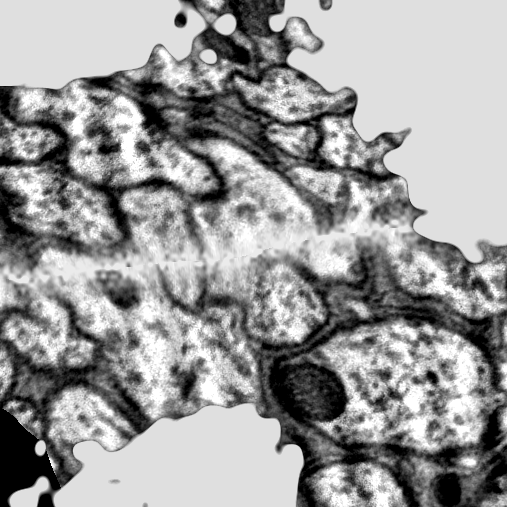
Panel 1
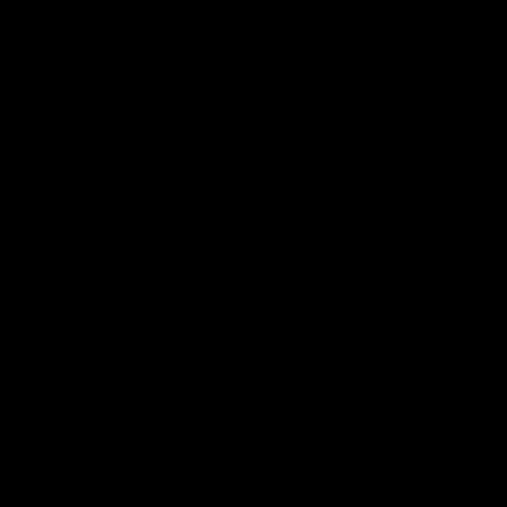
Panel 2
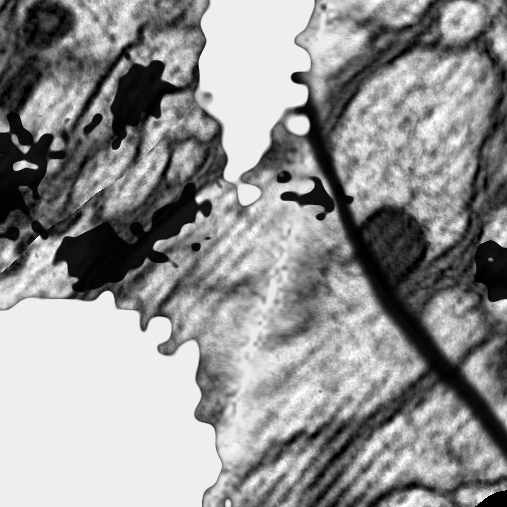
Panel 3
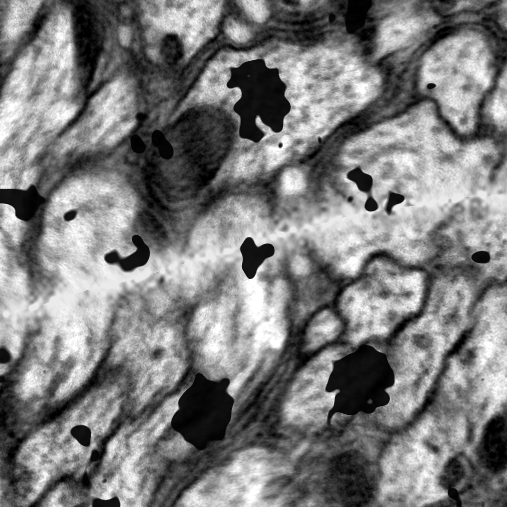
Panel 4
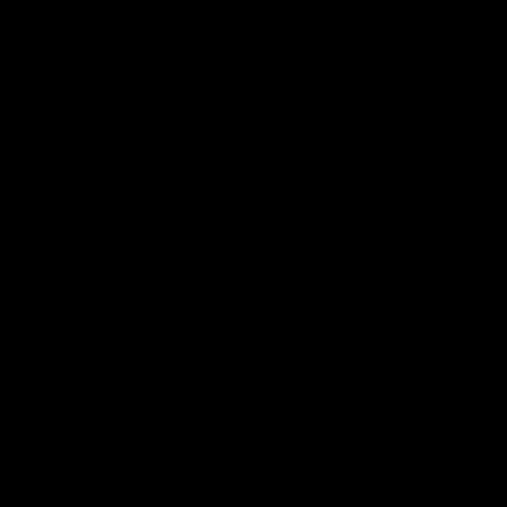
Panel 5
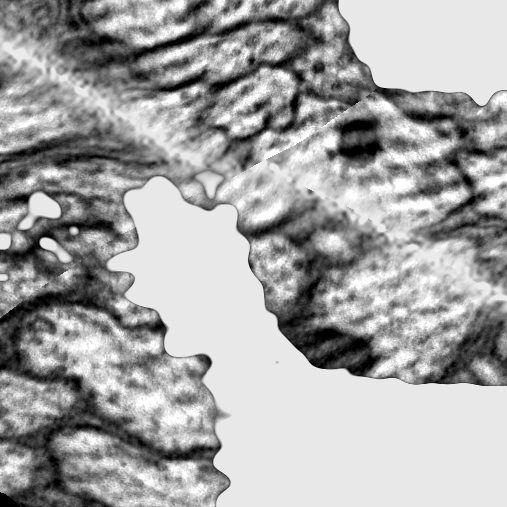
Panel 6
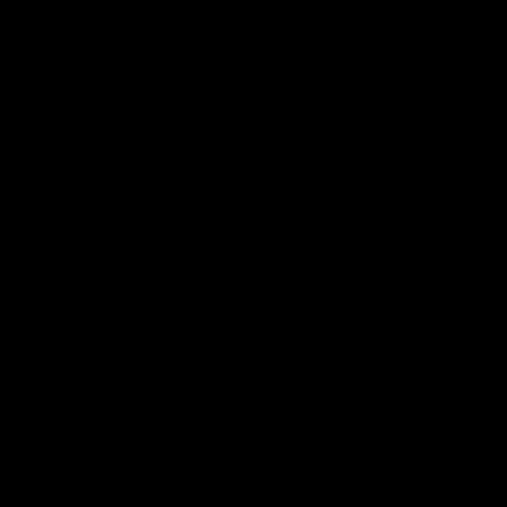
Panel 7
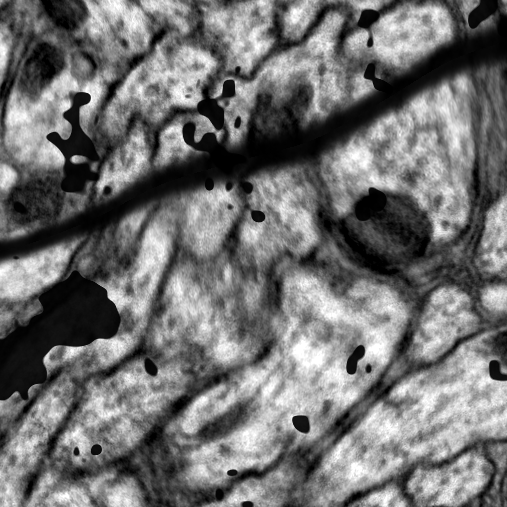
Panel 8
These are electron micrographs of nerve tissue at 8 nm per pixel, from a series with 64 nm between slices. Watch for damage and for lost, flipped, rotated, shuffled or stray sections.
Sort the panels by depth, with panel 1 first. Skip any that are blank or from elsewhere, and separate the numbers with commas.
1, 8, 3, 4, 6

